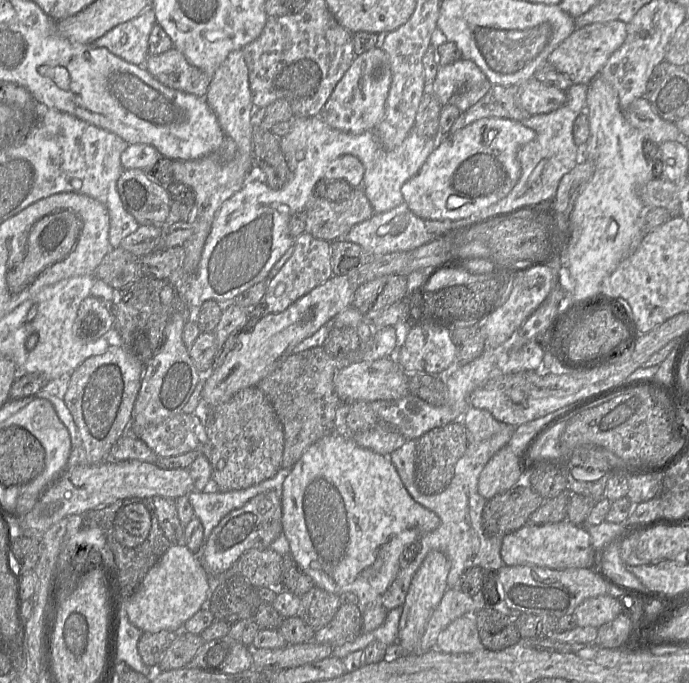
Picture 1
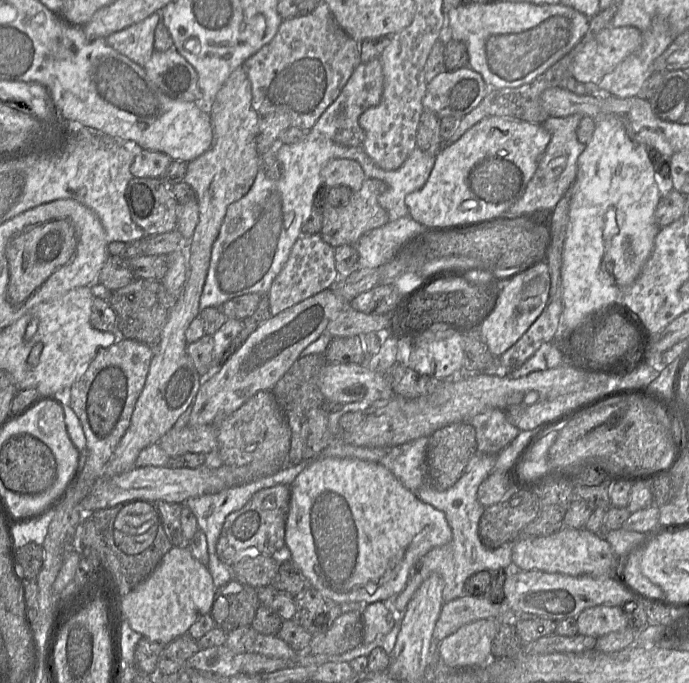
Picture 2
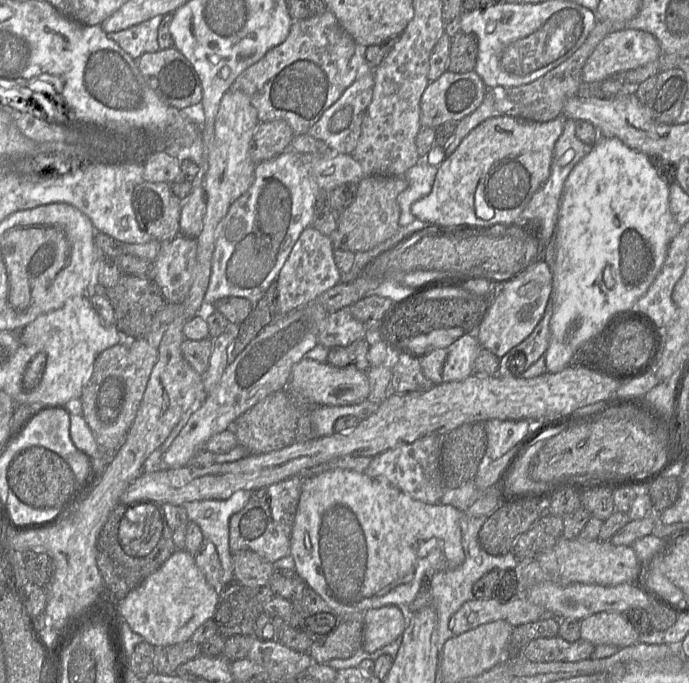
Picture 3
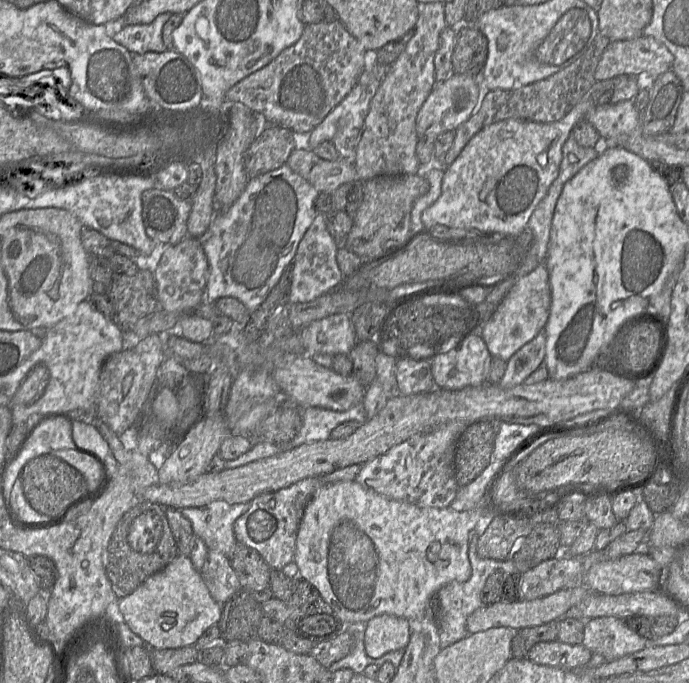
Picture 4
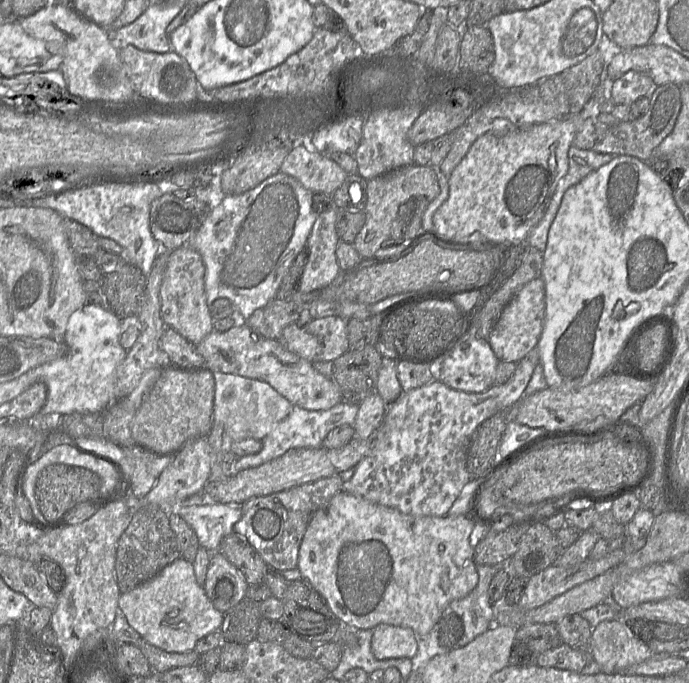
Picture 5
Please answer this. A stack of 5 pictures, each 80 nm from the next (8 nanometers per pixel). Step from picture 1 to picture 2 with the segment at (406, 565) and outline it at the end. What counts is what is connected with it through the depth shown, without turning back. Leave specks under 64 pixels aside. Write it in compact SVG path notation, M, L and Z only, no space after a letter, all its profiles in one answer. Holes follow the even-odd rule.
M477 452L469 460L461 478L450 488L438 491L425 484L415 492L421 501L430 504L445 514L447 522L452 529L452 539L443 546L433 548L419 559L412 568L406 587L392 600L394 608L406 610L417 589L432 573L437 573L443 578L443 602L447 603L467 595L465 582L473 574L480 571L514 569L512 561L513 543L505 543L496 549L490 549L483 544L479 536L479 523L485 507L478 501L477 492L480 484L493 471L496 460L497 455Z

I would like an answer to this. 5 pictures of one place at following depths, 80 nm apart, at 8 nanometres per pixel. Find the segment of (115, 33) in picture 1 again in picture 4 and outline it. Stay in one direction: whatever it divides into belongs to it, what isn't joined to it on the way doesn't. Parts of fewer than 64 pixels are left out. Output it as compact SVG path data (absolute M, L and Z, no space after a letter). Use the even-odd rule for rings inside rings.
M170 12L159 14L148 24L126 25L114 35L113 40L132 54L165 52L169 49L163 42L162 29L172 14Z

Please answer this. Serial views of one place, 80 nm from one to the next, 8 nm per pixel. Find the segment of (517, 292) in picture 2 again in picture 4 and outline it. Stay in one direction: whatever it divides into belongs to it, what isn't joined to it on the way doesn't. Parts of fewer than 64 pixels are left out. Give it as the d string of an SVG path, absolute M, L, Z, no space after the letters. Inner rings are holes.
M543 262L522 277L510 289L491 318L481 327L481 337L490 354L507 361L545 327L549 317L550 305L549 273Z

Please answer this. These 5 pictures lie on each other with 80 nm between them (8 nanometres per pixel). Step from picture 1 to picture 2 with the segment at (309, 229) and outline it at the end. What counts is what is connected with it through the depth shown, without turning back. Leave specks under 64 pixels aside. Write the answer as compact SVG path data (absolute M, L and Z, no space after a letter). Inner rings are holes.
M366 178L361 188L354 192L349 203L341 207L325 205L320 236L333 248L340 245L353 245L365 233L386 224L390 218L387 211L379 204L378 196L387 189L387 184L379 179Z

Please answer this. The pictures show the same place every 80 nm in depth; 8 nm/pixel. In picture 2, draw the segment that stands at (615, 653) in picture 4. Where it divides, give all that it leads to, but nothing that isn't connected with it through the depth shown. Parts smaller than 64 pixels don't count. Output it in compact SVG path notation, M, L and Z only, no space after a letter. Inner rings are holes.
M595 606L587 608L576 619L578 634L598 638L629 627L622 607Z

